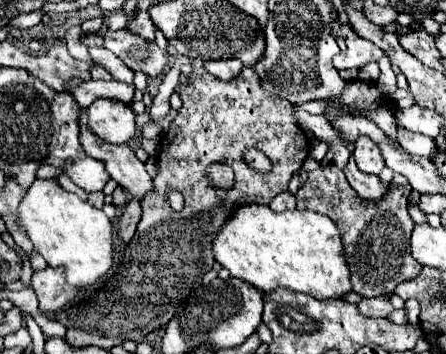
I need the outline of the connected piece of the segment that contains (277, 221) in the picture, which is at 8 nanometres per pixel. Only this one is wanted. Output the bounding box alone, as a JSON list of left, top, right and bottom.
[213,206,353,300]

